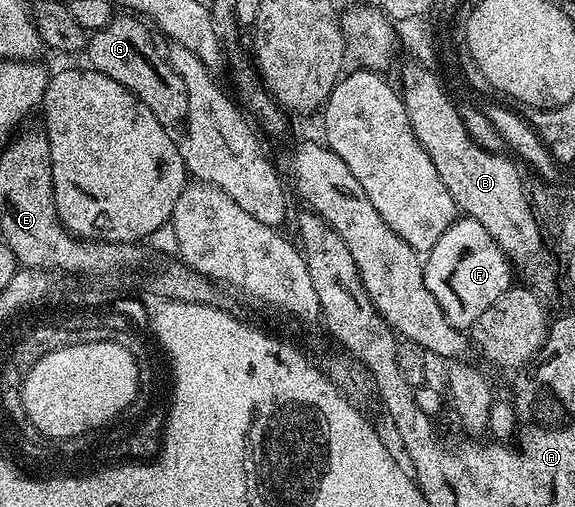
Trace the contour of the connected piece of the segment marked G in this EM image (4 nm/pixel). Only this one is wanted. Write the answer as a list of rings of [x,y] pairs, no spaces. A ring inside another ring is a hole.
[[[114,17],[103,29],[92,31],[87,42],[88,65],[103,76],[111,76],[111,80],[115,80],[115,84],[123,84],[123,88],[130,90],[143,104],[147,104],[147,108],[151,108],[151,116],[155,116],[155,120],[159,120],[159,124],[163,124],[166,128],[180,127],[189,117],[187,88],[183,88],[183,80],[179,76],[179,72],[175,72],[175,68],[171,68],[168,57],[163,50],[157,47],[157,42],[153,39],[154,31],[140,17],[125,17],[129,18]]]

